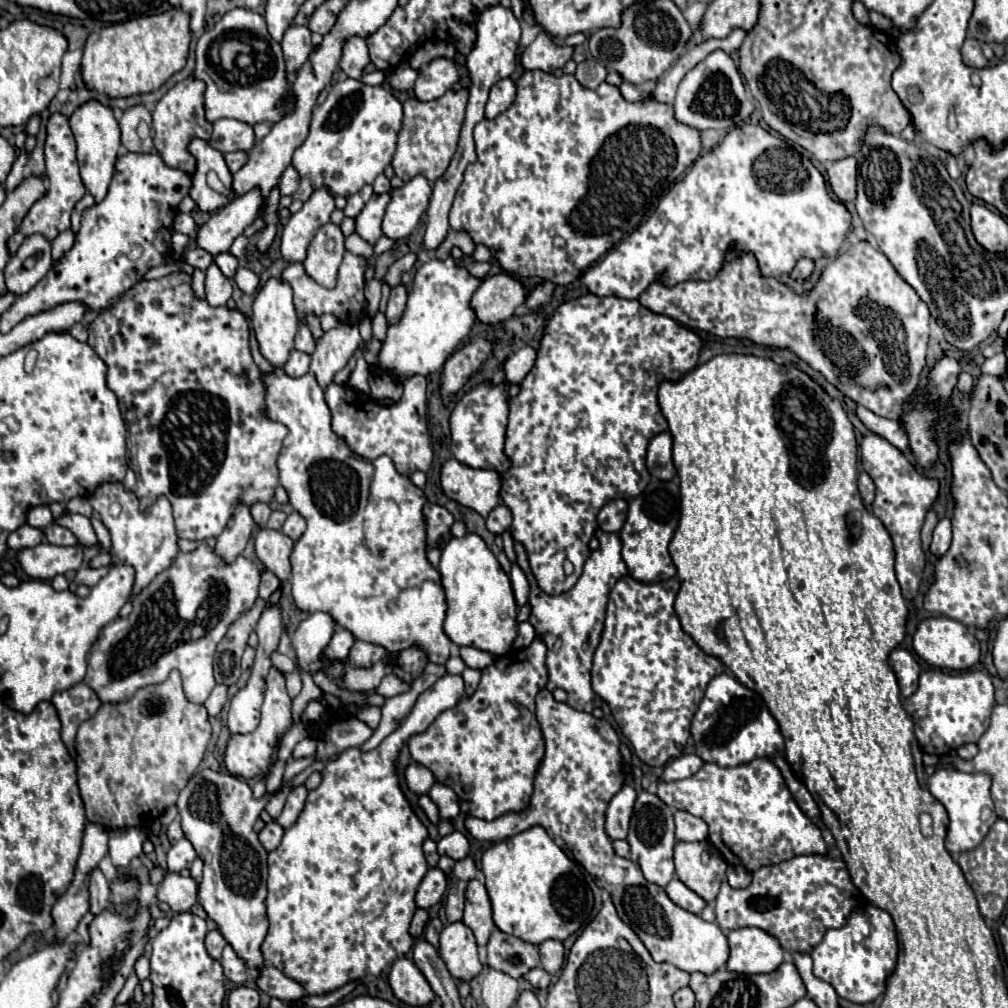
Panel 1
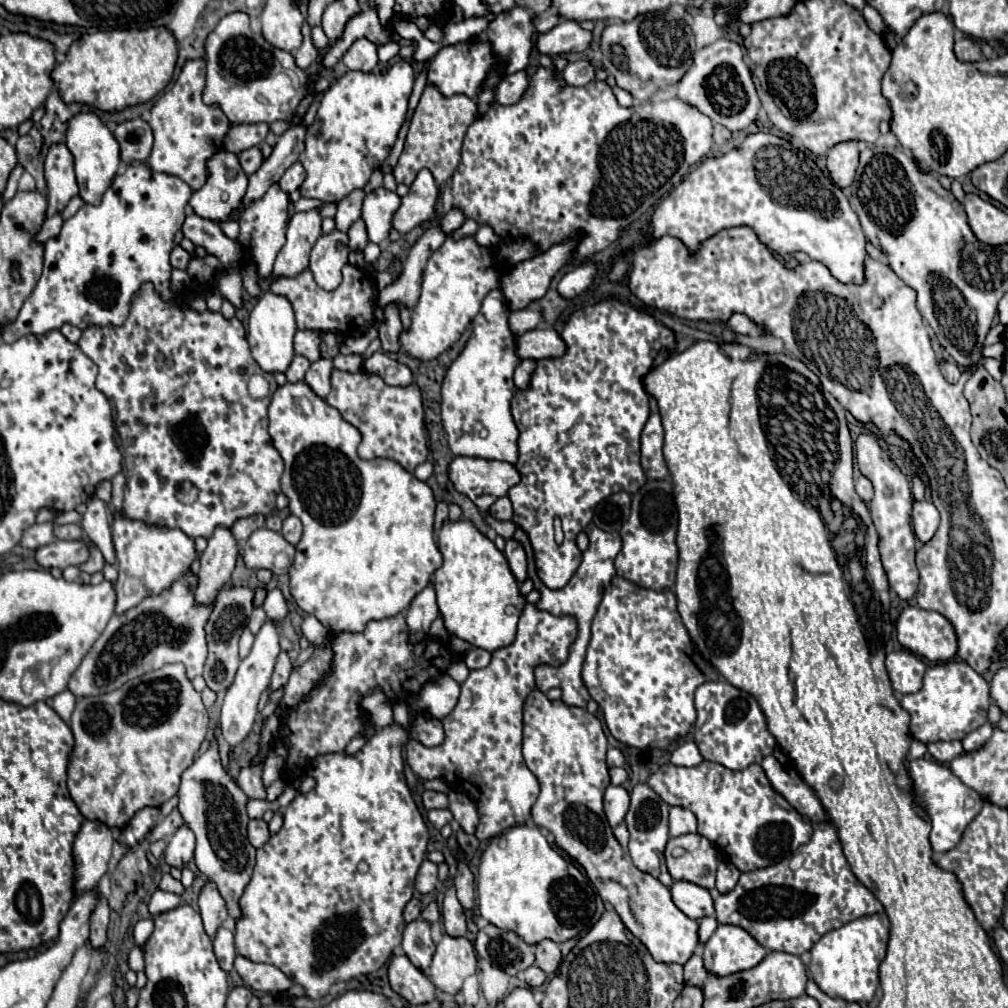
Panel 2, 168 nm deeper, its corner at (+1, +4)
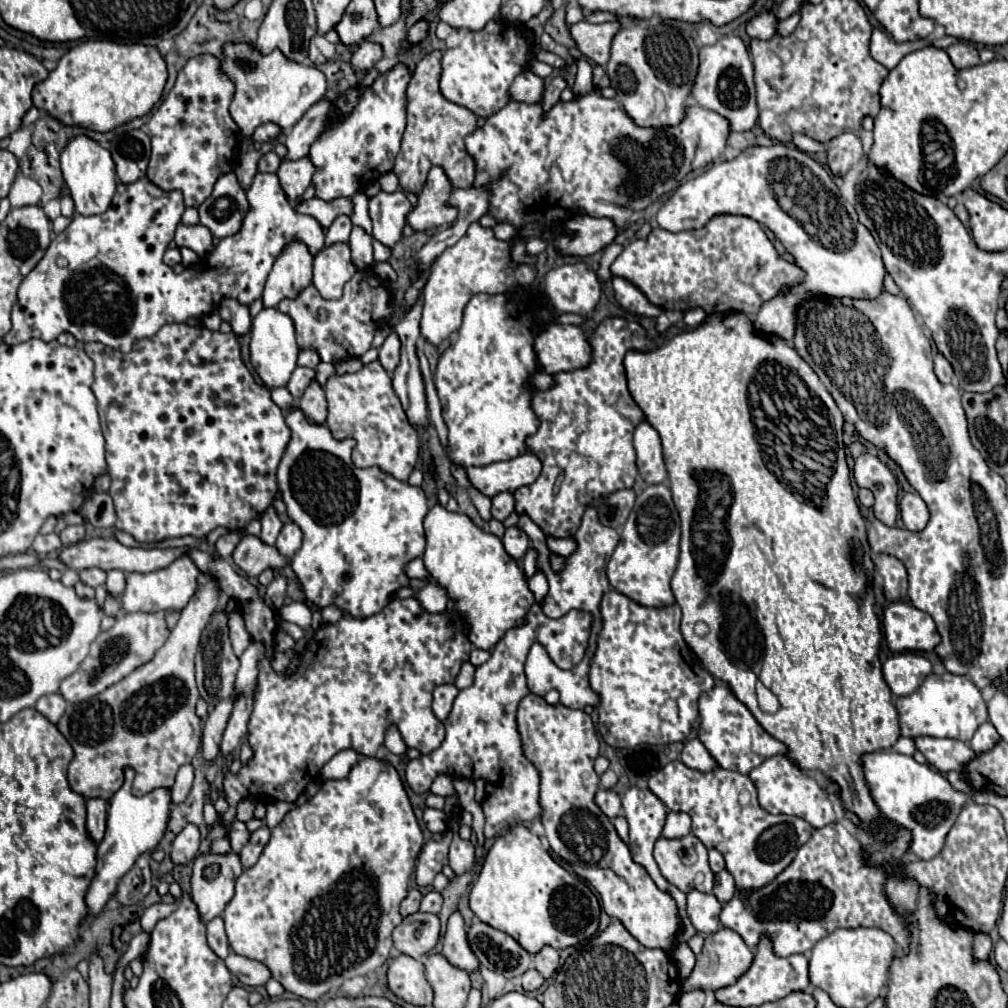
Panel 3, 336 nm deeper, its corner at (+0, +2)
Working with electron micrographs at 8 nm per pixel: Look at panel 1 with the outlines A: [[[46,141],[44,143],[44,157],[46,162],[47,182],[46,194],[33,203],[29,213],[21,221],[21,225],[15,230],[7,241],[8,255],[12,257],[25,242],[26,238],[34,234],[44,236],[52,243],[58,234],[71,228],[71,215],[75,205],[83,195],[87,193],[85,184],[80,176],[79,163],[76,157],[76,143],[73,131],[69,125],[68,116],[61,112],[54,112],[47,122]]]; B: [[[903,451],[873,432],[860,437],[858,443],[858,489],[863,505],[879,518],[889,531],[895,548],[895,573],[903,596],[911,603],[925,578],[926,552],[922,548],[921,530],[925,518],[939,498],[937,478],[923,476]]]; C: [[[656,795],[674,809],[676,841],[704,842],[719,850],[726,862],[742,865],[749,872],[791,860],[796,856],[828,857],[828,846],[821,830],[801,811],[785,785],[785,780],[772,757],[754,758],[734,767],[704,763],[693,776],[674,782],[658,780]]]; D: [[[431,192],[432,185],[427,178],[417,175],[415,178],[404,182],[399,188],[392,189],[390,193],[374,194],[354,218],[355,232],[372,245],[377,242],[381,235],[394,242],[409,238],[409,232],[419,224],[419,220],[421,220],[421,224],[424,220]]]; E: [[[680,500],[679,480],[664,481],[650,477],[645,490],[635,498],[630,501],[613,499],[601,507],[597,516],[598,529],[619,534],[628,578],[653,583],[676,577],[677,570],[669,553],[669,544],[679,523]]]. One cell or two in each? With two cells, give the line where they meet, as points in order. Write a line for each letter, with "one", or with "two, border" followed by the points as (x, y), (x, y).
A: one
B: two, border (860, 470), (863, 470), (870, 477), (875, 486), (875, 494), (870, 503), (870, 509)
C: two, border (675, 810), (684, 809), (700, 817), (708, 827), (707, 841)
D: two, border (390, 193), (381, 221), (381, 231), (383, 234)
E: two, border (628, 501), (626, 517), (619, 532)

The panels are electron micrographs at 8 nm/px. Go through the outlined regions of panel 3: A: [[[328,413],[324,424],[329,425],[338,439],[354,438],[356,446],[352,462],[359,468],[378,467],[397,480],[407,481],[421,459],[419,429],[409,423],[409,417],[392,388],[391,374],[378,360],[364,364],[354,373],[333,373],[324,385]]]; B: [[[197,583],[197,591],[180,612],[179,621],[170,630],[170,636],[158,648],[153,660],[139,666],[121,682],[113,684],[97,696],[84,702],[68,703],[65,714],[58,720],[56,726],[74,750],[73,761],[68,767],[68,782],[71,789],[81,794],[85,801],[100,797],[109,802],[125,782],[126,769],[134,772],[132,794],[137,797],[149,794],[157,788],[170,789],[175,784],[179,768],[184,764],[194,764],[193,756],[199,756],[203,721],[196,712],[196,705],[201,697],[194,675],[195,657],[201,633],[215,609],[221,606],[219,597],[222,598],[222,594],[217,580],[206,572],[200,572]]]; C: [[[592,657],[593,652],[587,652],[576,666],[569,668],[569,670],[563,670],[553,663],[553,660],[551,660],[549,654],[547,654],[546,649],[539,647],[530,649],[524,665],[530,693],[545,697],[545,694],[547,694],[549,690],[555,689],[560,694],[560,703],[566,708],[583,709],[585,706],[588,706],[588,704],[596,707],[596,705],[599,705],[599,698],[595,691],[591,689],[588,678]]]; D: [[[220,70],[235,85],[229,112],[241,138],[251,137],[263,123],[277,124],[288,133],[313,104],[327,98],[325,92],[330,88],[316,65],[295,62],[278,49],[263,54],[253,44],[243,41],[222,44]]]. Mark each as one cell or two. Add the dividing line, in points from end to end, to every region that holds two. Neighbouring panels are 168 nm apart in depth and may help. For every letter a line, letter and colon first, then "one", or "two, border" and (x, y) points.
A: one
B: one
C: one
D: one

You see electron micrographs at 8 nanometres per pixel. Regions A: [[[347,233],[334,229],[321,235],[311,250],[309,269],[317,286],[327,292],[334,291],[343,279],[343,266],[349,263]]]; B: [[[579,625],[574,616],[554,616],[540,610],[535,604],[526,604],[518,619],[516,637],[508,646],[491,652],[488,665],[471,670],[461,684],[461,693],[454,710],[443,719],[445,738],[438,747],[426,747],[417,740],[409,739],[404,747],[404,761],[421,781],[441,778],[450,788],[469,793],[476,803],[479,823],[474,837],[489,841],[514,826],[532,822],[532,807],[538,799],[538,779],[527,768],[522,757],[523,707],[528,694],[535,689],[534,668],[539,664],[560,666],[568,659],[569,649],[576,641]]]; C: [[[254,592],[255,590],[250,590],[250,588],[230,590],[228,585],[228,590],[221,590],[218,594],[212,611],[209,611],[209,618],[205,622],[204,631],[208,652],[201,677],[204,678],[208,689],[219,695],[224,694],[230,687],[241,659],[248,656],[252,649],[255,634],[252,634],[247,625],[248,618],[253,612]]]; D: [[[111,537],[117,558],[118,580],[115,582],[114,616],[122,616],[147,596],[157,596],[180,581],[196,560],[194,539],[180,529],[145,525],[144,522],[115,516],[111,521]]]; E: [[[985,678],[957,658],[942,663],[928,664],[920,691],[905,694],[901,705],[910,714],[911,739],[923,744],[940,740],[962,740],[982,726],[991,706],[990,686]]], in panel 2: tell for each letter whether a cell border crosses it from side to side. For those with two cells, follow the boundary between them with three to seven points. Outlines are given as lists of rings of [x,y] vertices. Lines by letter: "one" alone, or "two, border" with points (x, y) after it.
A: one
B: one
C: two, border (246, 627), (242, 629), (238, 638), (238, 655), (241, 658)
D: one
E: one

